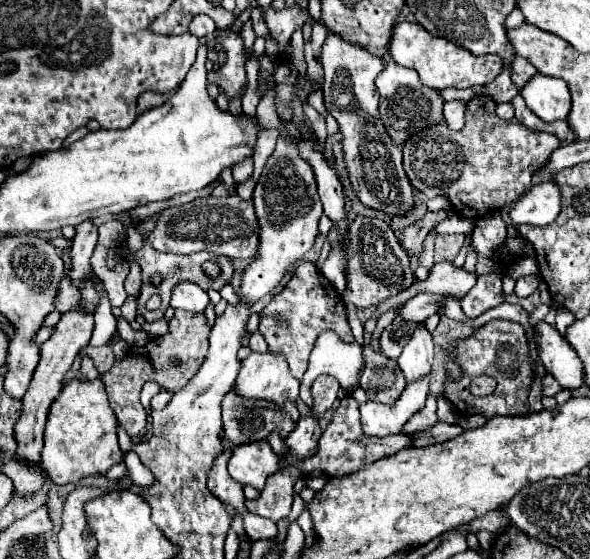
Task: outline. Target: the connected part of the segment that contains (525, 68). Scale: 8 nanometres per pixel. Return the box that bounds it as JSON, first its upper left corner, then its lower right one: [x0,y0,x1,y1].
[510,57,536,89]

